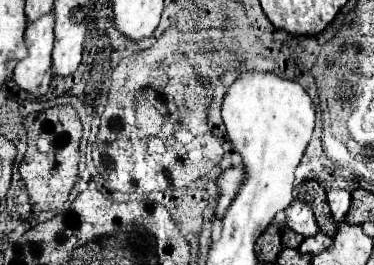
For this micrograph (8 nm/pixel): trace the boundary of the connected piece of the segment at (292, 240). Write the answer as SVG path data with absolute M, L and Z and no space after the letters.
M288 227L282 229L282 245L284 247L298 247L302 241L304 241L304 237L300 233L296 233L296 231L288 229Z

